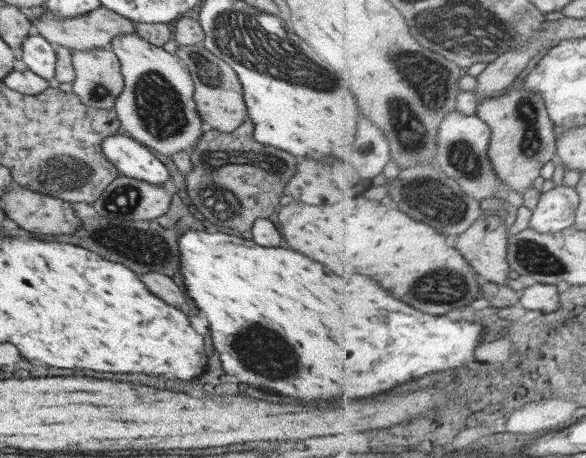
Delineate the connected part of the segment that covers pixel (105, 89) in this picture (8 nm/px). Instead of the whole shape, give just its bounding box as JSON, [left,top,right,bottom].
[72,48,124,108]

